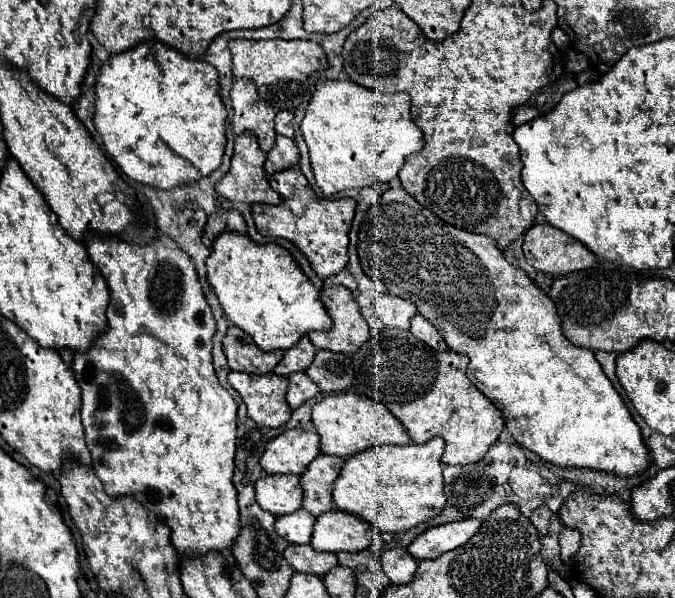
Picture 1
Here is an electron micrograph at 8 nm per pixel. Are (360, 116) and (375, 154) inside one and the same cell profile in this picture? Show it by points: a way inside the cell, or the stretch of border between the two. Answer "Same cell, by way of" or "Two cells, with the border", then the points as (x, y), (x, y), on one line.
Same cell, by way of (358, 141)

